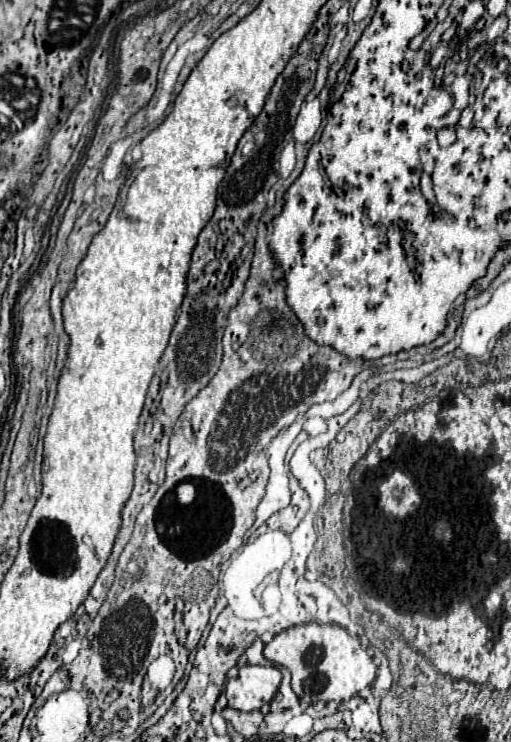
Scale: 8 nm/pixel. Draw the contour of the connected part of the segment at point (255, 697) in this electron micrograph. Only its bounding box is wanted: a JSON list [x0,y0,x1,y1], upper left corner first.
[225,664,281,710]

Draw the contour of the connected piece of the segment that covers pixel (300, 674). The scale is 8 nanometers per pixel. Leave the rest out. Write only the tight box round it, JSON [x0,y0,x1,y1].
[263,624,377,702]

